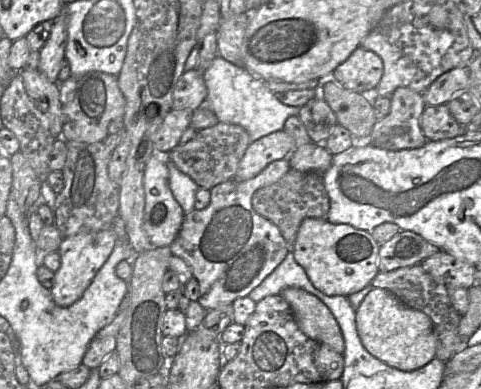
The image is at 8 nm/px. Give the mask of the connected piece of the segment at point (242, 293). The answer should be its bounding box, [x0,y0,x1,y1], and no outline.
[169,158,290,311]

